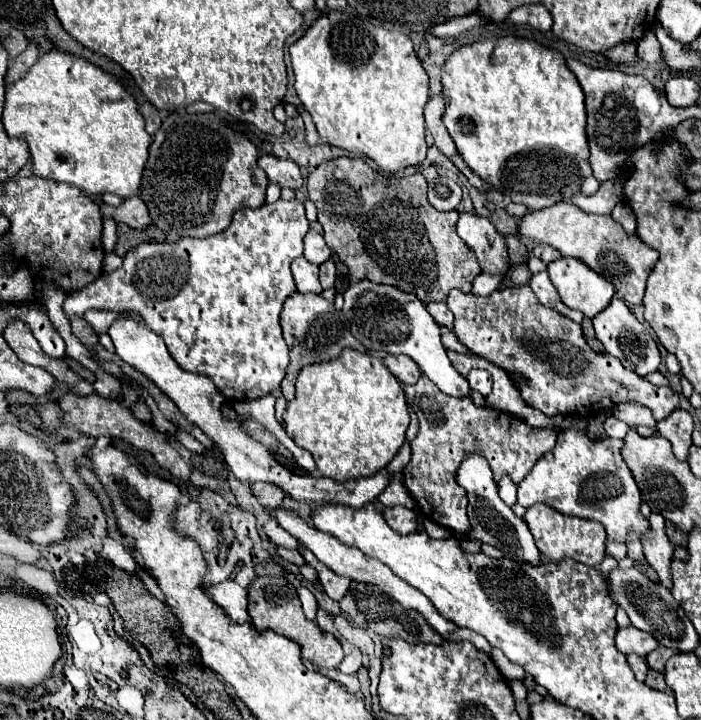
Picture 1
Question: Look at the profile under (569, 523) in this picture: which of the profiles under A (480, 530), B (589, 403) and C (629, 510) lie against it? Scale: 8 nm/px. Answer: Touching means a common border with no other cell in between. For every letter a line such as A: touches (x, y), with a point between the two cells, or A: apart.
A: touches (533, 539)
B: apart
C: touches (572, 515)

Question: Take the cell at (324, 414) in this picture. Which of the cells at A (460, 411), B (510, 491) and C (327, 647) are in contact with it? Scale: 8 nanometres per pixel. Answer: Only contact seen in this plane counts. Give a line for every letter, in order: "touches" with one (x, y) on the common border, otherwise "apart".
A: touches (405, 397)
B: apart
C: apart

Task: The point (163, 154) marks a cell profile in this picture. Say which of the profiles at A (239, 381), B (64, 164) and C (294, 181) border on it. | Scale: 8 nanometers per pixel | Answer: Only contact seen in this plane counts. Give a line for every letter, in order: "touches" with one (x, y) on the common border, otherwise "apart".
A: touches (225, 228)
B: touches (144, 164)
C: touches (262, 168)

